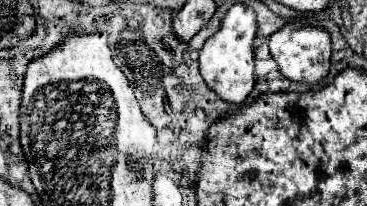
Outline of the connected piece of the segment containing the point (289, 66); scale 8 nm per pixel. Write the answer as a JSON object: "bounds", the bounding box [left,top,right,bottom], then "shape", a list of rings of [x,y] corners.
{"bounds":[270,22,330,84],"shape":[[[290,22],[270,36],[270,54],[286,78],[318,84],[330,68],[330,34],[326,28],[298,26]]]}

